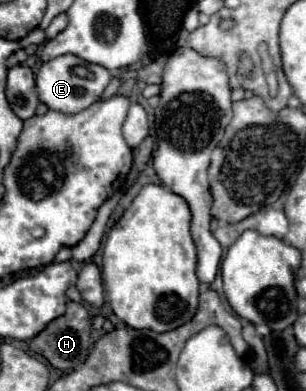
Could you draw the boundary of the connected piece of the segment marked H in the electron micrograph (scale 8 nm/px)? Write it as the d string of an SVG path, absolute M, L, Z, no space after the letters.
M69 301L67 311L53 319L41 333L37 333L33 339L29 339L29 349L41 357L45 357L55 369L67 371L79 367L87 359L87 351L91 345L91 317L83 303Z

